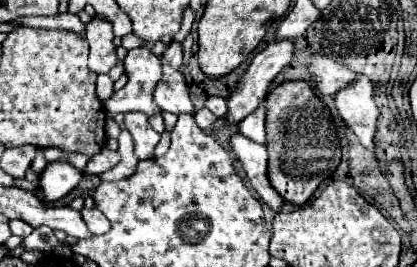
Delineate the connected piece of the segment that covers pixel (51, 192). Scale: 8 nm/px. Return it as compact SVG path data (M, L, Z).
M65 159L47 163L47 167L39 173L39 193L47 203L57 201L65 197L71 189L75 189L81 177L83 173Z

